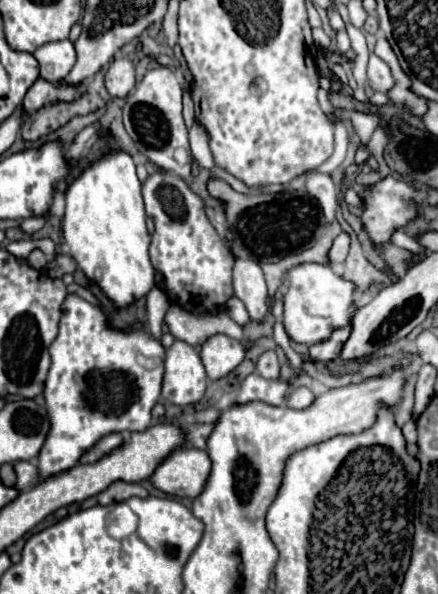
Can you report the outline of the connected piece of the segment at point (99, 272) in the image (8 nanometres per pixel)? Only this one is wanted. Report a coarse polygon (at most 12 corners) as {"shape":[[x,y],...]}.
{"shape":[[133,157],[71,183],[63,239],[115,309],[155,287]]}

